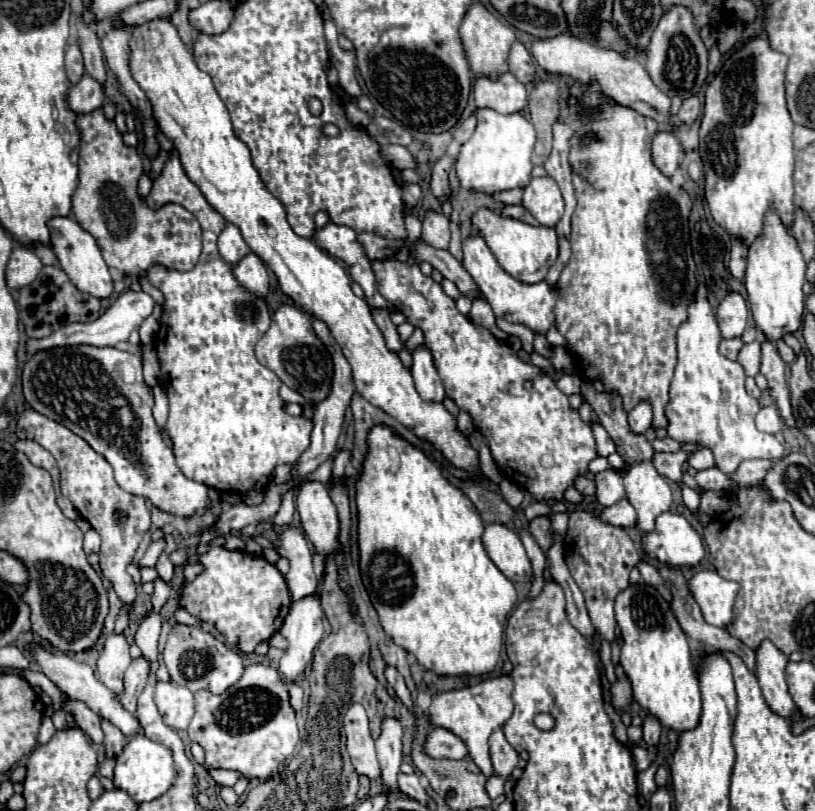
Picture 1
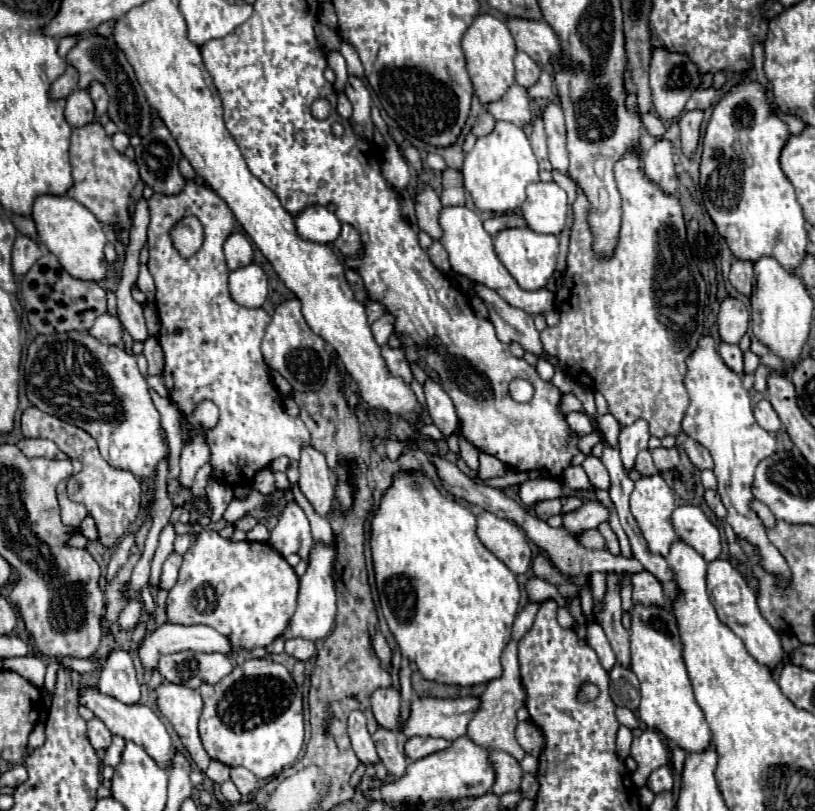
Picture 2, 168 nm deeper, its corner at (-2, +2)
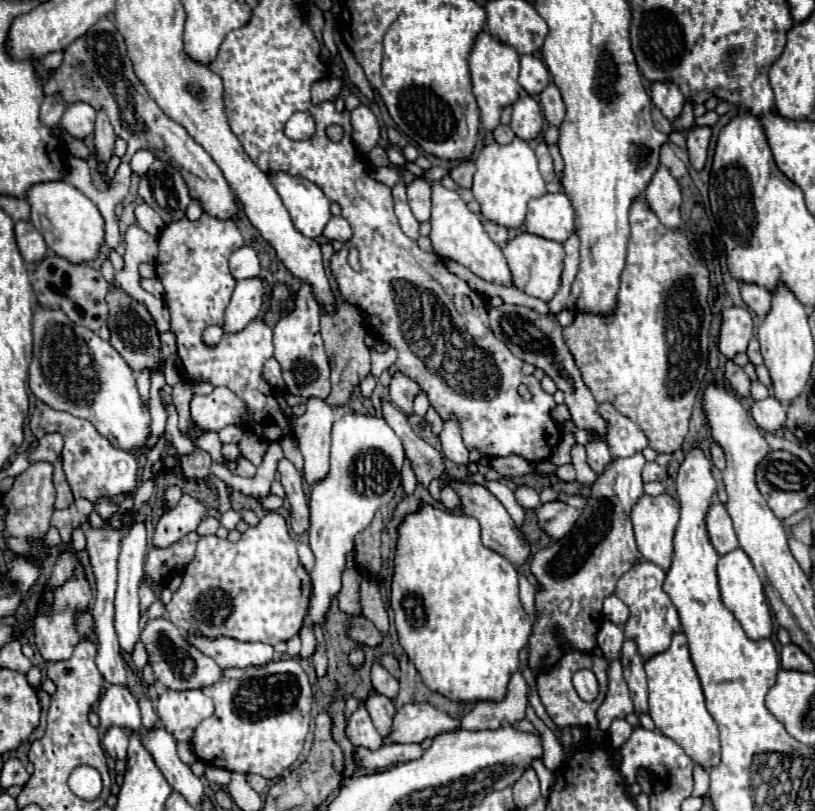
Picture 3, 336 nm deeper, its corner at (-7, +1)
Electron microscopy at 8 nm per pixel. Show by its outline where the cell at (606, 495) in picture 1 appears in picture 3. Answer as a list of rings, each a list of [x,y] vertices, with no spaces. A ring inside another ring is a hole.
[[[595,434],[595,442],[587,444],[587,462],[595,474],[605,472],[607,464],[611,462],[611,452],[597,434]]]

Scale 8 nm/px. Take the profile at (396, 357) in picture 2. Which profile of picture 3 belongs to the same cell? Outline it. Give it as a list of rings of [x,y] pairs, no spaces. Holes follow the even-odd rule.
[[[395,372],[389,384],[389,392],[391,392],[391,400],[405,412],[411,414],[413,412],[413,400],[417,394],[421,394],[421,388],[415,380],[409,380],[403,372]]]

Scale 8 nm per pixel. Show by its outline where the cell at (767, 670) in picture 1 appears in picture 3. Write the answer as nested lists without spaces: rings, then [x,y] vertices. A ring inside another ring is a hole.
[[[737,548],[725,556],[719,558],[717,564],[717,576],[719,576],[719,588],[721,588],[721,600],[723,604],[733,612],[733,616],[739,620],[739,624],[743,626],[745,634],[749,636],[749,640],[763,640],[763,638],[771,638],[773,632],[773,624],[771,624],[771,612],[767,606],[767,598],[763,592],[763,584],[749,560],[749,556]]]

